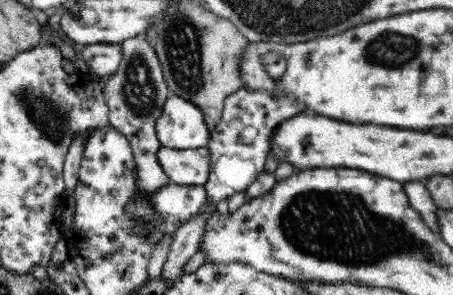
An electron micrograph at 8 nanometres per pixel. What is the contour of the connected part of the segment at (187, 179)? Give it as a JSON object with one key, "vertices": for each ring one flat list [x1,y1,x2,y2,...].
{"vertices":[[162,146,158,162,172,183,179,185,204,185,211,174,211,154,208,147,174,150]]}

